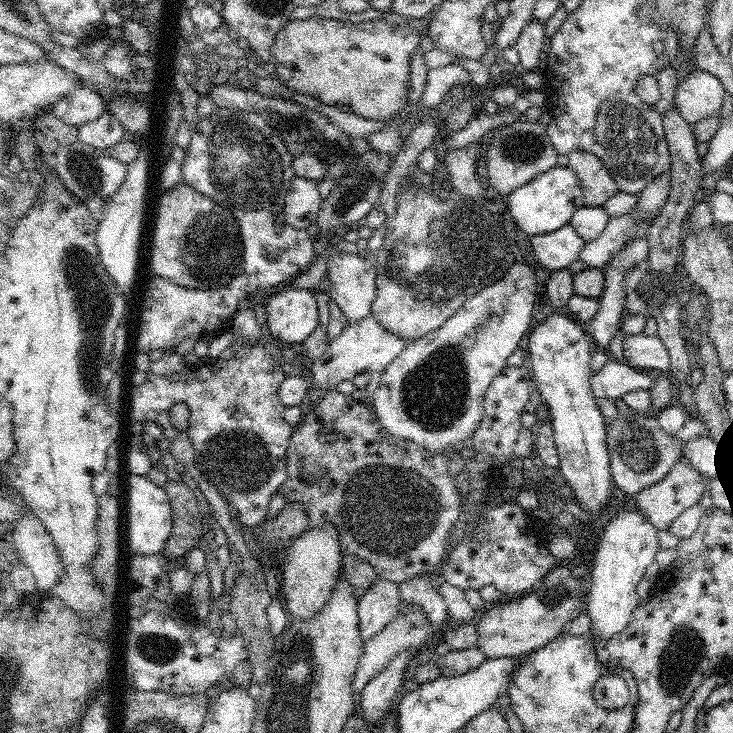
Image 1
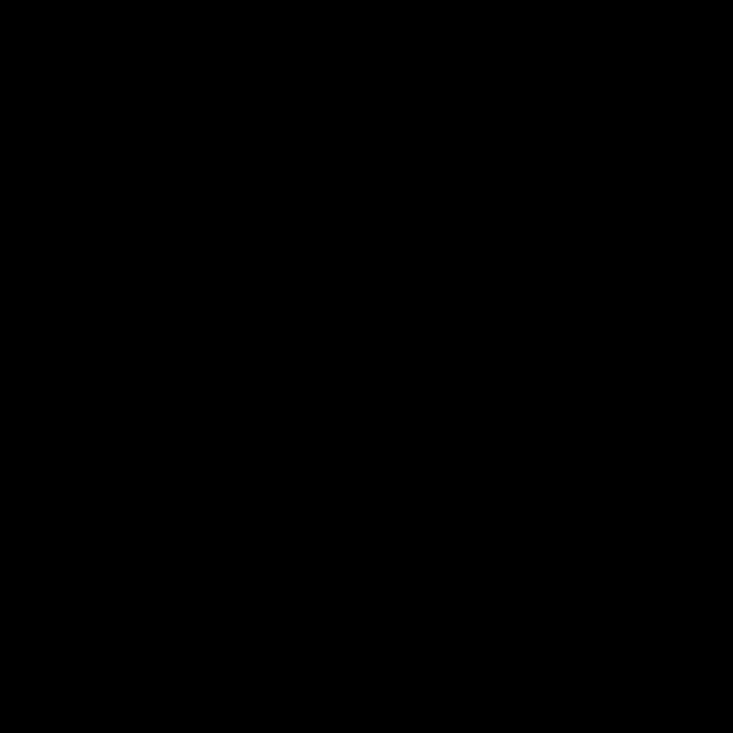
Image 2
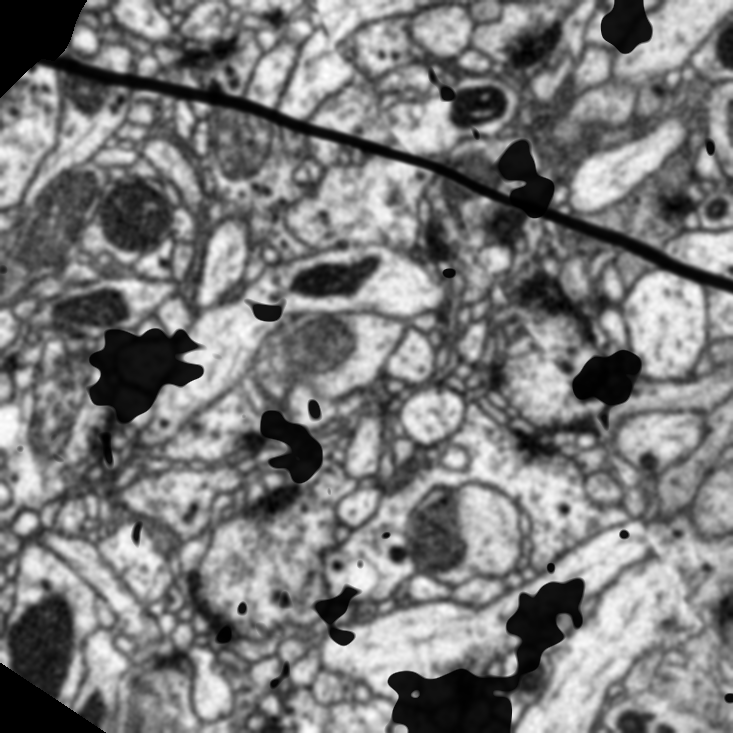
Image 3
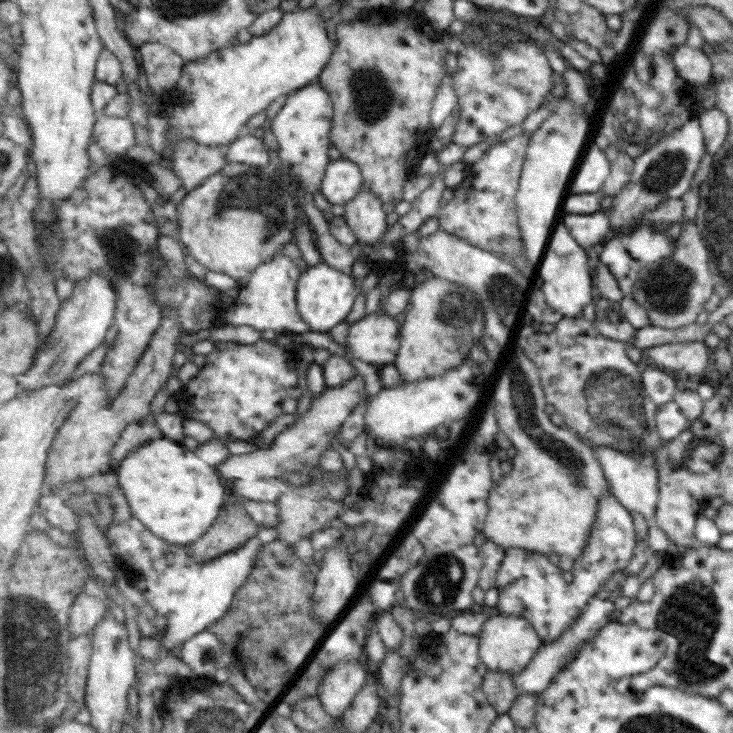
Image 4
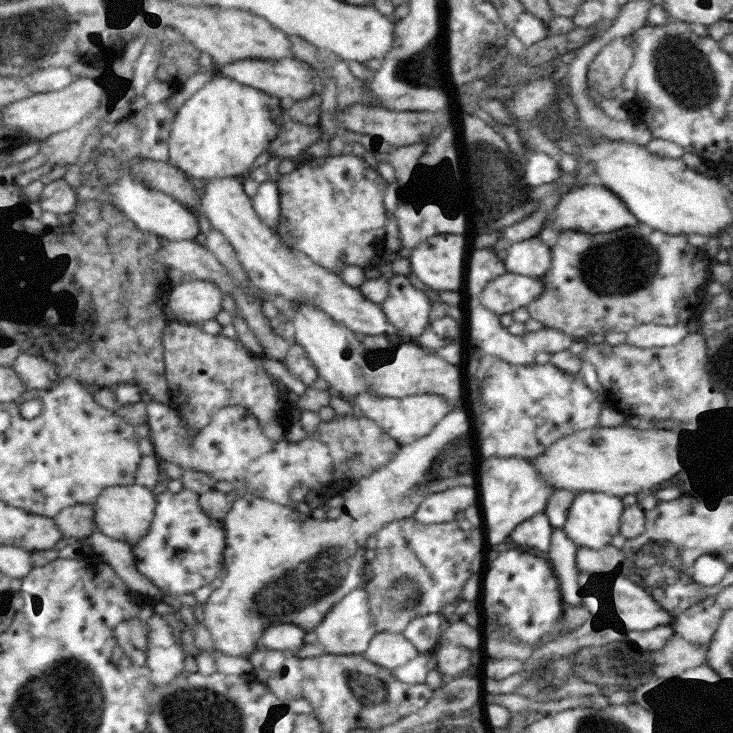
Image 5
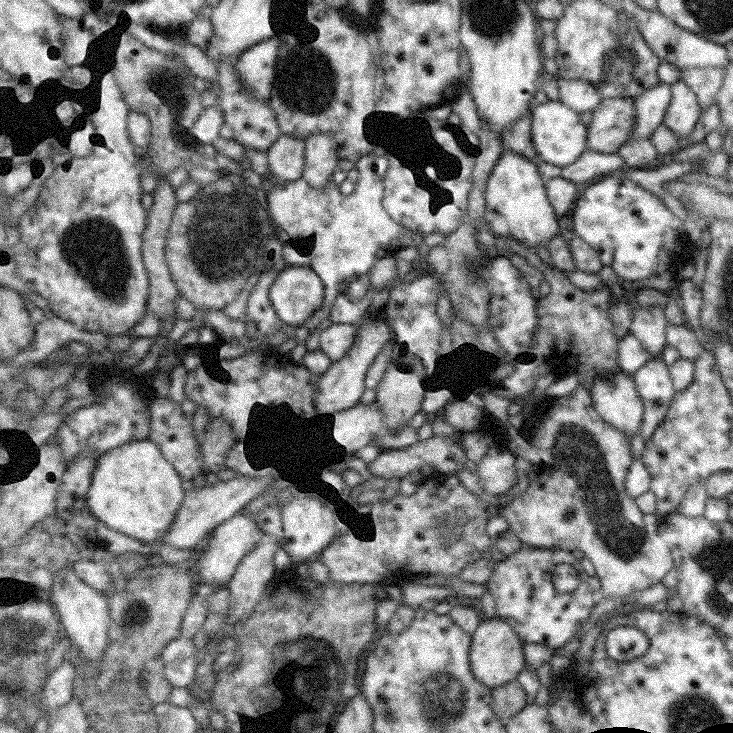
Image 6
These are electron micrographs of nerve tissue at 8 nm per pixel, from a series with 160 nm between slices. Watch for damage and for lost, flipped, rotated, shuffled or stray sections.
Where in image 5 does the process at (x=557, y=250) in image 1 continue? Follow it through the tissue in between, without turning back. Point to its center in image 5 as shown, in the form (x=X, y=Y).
(x=535, y=535)

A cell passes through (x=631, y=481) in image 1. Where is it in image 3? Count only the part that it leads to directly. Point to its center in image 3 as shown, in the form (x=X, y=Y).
(x=254, y=178)

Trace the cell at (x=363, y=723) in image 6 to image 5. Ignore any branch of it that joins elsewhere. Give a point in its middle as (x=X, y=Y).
(x=37, y=375)

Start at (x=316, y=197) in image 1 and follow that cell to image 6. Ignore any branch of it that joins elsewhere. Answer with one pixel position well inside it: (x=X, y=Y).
(x=287, y=158)

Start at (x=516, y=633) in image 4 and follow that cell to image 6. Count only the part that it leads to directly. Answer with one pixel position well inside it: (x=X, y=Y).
(x=497, y=656)

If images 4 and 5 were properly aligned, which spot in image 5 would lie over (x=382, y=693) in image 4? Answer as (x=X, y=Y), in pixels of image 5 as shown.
(x=58, y=408)

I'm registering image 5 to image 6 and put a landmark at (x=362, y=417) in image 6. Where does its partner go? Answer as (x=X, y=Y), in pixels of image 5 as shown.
(x=327, y=337)

